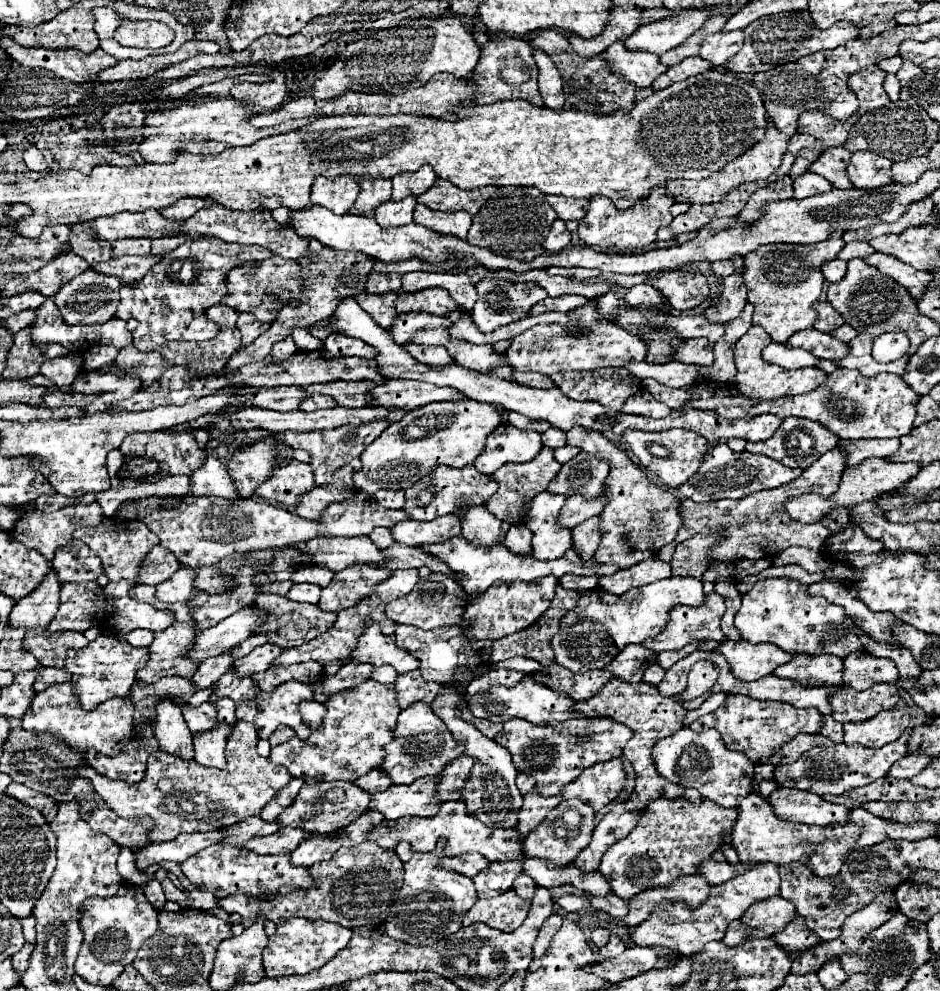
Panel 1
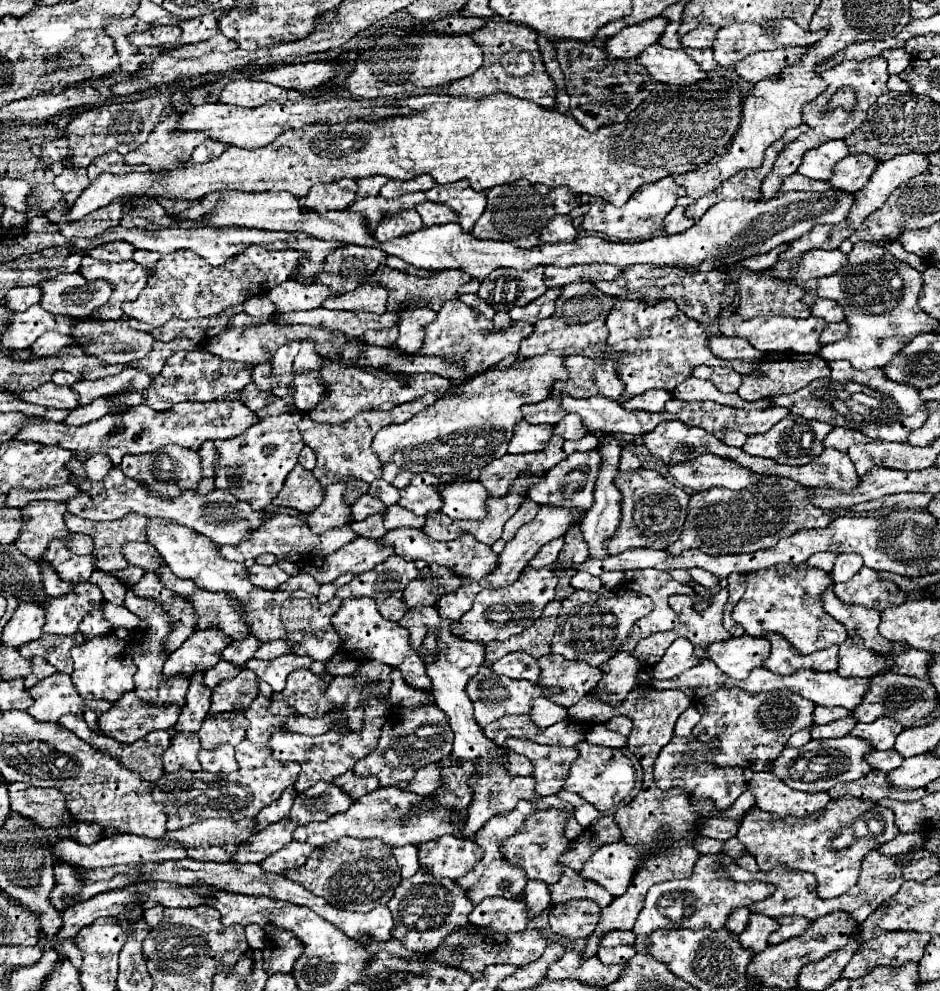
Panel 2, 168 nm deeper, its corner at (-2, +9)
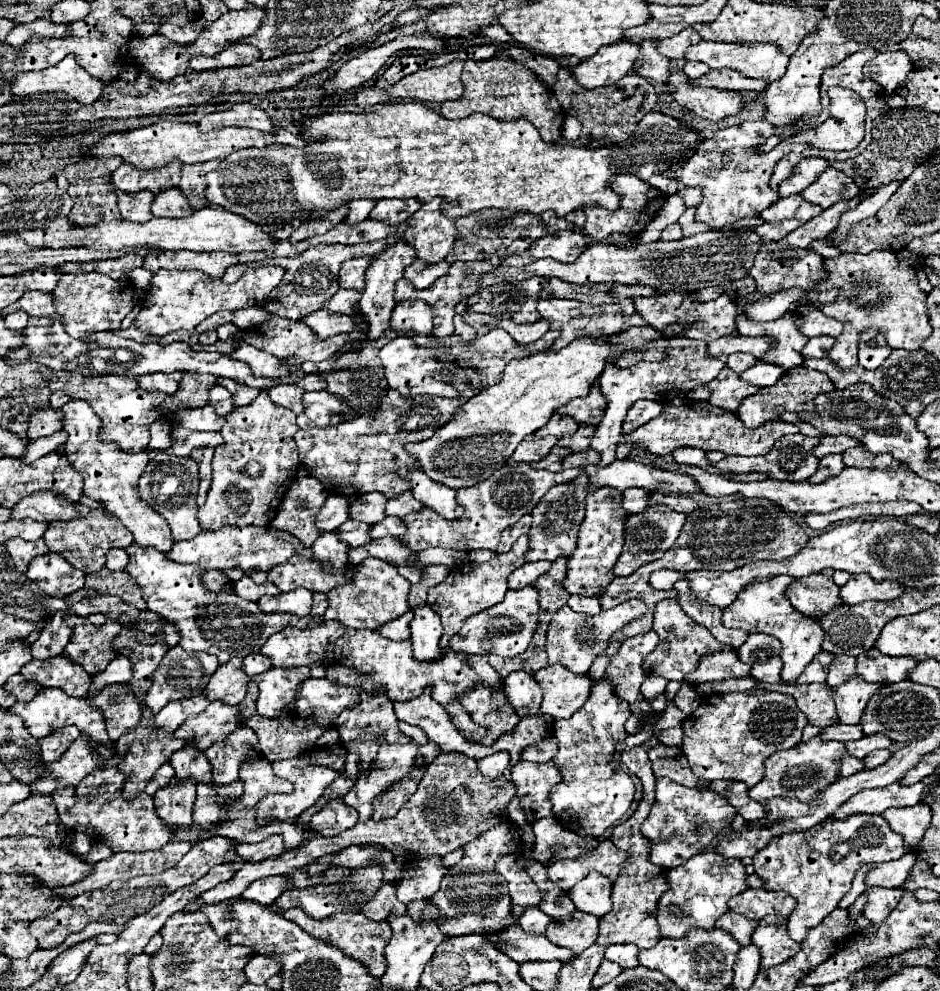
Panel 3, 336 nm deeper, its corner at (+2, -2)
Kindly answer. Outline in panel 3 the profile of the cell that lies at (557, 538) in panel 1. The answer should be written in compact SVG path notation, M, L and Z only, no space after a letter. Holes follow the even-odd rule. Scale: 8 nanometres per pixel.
M540 560L540 562L526 562L524 566L520 566L516 572L512 572L512 576L508 576L508 588L524 588L530 586L538 580L538 576L546 574L550 570L552 562L548 560Z

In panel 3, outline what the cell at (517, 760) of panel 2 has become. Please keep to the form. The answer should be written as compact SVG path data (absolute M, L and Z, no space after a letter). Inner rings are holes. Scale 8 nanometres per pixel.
M496 752L492 756L486 756L486 758L478 760L480 772L488 778L500 778L504 774L504 770L508 768L508 764L510 764L510 754L508 752Z

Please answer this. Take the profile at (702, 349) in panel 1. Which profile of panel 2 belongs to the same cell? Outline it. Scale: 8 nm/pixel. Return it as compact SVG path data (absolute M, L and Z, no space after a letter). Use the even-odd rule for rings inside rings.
M710 337L710 349L722 357L722 359L740 359L740 361L756 361L762 359L764 353L754 349L746 339L738 339L738 337Z

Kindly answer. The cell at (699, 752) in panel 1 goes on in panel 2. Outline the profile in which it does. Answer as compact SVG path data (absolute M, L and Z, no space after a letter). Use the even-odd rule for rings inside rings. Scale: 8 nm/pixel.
M672 737L672 741L660 751L654 765L654 781L660 789L684 789L692 799L714 801L714 811L724 813L734 805L734 801L746 791L746 779L742 767L716 767L704 759L704 743L688 741L682 737Z

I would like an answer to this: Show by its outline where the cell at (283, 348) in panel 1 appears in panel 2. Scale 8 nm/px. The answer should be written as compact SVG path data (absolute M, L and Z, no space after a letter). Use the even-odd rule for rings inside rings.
M290 341L288 345L282 345L274 357L272 357L272 371L274 371L274 385L268 391L274 396L274 401L256 411L260 421L246 429L242 435L226 441L214 441L214 447L218 451L216 461L216 473L214 473L214 489L226 489L230 491L238 501L248 501L252 509L262 511L272 503L276 493L280 493L286 475L294 469L298 463L298 455L304 447L302 435L298 431L298 421L302 417L296 417L294 401L288 397L288 385L292 381L292 361L298 355L298 341Z

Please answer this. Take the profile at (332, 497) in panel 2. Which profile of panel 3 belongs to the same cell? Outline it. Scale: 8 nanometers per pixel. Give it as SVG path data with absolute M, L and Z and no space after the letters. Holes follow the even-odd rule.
M338 530L320 532L320 536L312 544L314 558L316 560L328 560L328 564L332 564L332 568L342 568L348 562L346 552L348 552L348 544L344 544L340 540Z

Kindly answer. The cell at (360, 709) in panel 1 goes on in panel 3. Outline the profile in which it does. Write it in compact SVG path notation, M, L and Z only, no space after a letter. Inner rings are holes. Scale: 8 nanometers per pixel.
M290 758L290 760L284 760L284 762L274 762L274 772L280 776L280 778L286 778L286 780L292 780L294 784L294 792L290 794L276 794L276 796L266 796L264 800L260 800L260 816L272 816L276 820L292 820L296 816L300 816L306 808L314 806L320 796L324 794L324 790L332 784L332 780L336 776L340 776L338 770L332 770L328 766L314 766L314 764L304 764L304 758Z

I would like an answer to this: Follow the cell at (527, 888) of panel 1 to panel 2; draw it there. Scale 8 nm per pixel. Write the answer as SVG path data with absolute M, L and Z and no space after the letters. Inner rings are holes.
M528 881L526 891L524 891L524 903L528 905L528 913L532 913L532 919L542 915L542 911L550 905L550 895L548 895L548 885L542 881Z

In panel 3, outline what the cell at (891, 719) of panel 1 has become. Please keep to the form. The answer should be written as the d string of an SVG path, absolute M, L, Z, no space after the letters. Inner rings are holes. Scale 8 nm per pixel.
M872 734L872 736L862 736L860 740L854 740L854 742L848 742L846 748L850 752L850 756L854 758L866 758L872 750L878 750L878 748L890 748L890 738L884 736L884 734Z

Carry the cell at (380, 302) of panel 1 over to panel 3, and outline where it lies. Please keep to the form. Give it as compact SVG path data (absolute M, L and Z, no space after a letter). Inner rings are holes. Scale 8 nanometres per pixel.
M316 310L304 316L304 324L308 324L320 338L328 338L340 332L352 332L354 320L346 314L332 314L328 310Z

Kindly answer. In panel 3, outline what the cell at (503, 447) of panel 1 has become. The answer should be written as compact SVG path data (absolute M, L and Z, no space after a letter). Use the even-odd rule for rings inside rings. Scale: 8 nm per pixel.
M552 436L542 438L542 440L522 440L518 444L518 448L514 450L512 460L514 462L536 462L536 460L540 460L540 456L546 456L556 442L558 440Z

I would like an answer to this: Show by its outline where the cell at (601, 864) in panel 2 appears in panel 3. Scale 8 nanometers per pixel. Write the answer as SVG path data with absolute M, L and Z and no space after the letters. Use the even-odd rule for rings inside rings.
M590 872L582 882L578 882L570 892L572 902L576 904L576 910L604 916L610 912L610 894L612 894L612 882L610 878L602 876L600 872Z

